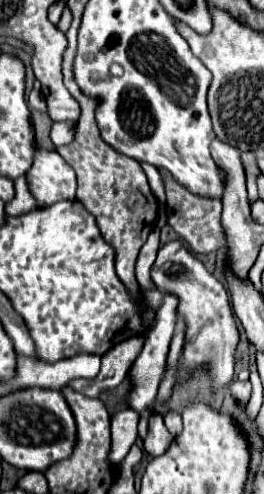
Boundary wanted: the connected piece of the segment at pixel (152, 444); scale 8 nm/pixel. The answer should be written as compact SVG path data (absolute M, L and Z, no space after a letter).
M151 415L151 419L149 419L149 435L143 441L145 451L149 455L153 455L153 457L163 455L165 449L169 449L171 441L173 441L173 437L171 437L171 433L165 427L163 417L161 415Z

